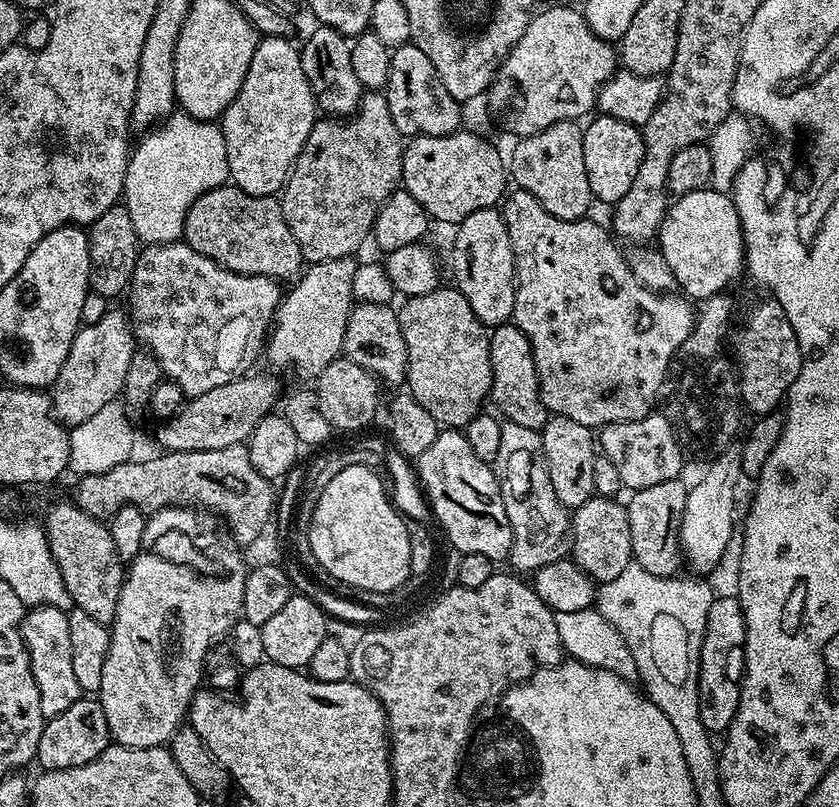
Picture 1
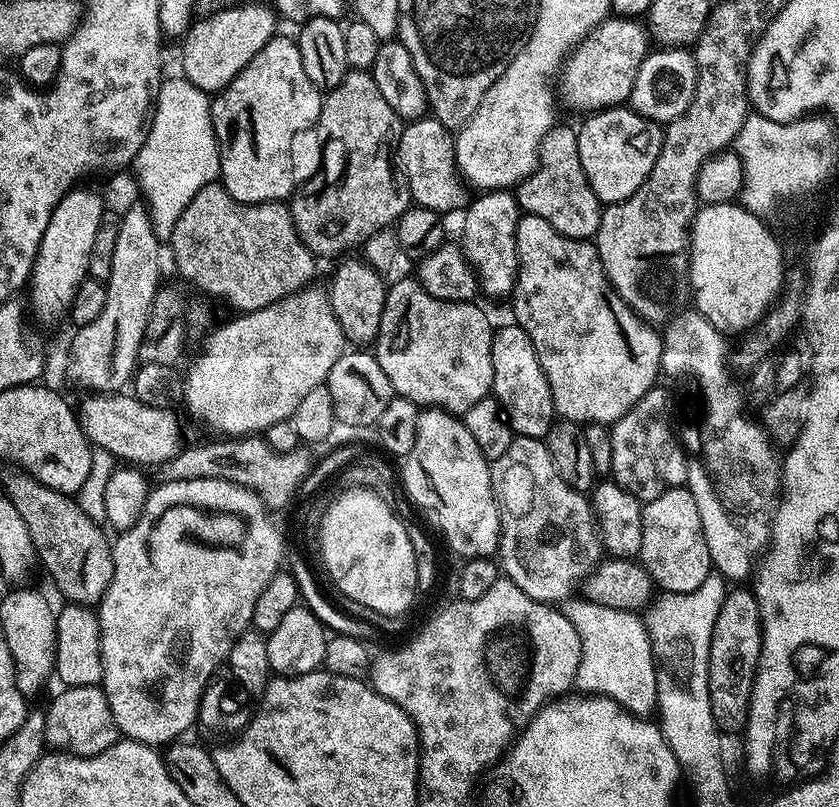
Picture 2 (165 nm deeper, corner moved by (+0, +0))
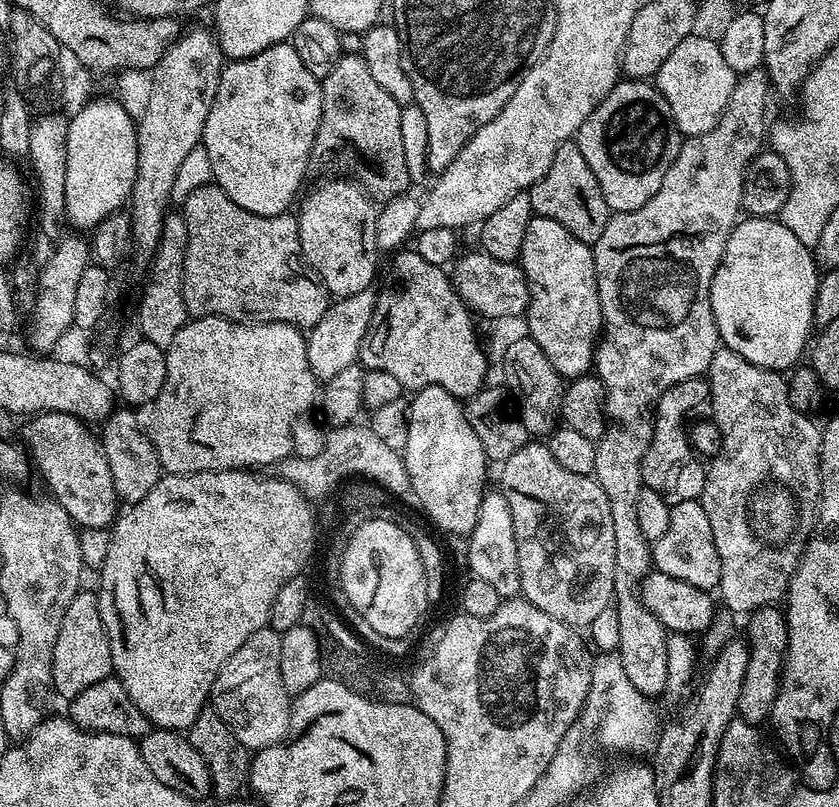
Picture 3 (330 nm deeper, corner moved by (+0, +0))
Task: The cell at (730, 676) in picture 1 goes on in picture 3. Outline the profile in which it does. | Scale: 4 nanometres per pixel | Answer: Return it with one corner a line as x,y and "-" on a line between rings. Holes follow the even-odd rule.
773,606
759,608
747,620
748,661
742,678
742,692
738,694
736,714
748,724
760,726
763,725
763,720
765,723
771,717
774,698
778,698
780,673
784,667
784,655
788,652
788,617
779,607

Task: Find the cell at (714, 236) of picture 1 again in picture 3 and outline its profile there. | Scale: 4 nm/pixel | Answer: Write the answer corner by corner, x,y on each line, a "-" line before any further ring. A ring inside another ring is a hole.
741,219
726,242
722,262
710,286
710,306
723,347
734,350
746,358
746,362
754,362
754,366
768,368
771,372
783,373
797,367
814,332
814,302
820,278
813,253
802,246
779,219

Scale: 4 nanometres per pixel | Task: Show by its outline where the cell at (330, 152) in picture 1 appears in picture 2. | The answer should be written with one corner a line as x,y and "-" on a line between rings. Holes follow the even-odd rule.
350,70
342,78
342,82
338,82
338,86
327,89
326,95
320,101
320,118
318,121
318,129
320,128
320,140
324,143
324,149
320,152
320,169
309,178
308,184
304,184
295,189
290,197
290,207
292,209
292,221
298,230
298,234
302,238
302,242
317,257
332,256
335,252
342,252
346,248
356,249
362,246
370,238
370,234
374,234
379,228
391,228
396,221
400,219
400,215
410,207
413,203
411,194
408,193
408,185
403,183
398,175
396,164
396,147
400,141
400,129
402,121
398,114
394,114
394,110
390,110
386,98
382,98
382,90
378,90
378,82
374,82
371,71
368,70

